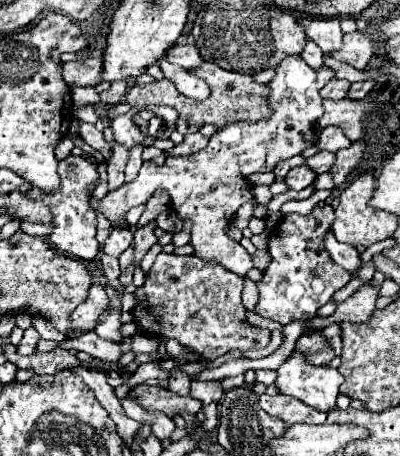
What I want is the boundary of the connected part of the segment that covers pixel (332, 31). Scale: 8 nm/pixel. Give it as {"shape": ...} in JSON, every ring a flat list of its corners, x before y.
{"shape":[[302,18,298,22,306,28,306,36,314,40,324,54,342,48,342,30,338,18]]}

